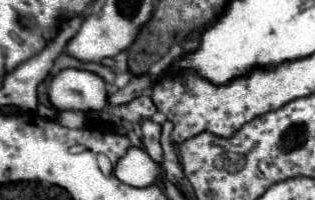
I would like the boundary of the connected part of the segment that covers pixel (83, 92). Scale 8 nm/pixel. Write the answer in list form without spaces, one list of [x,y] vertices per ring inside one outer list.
[[[67,68],[51,80],[49,100],[57,110],[103,110],[107,106],[107,90],[97,74]]]

